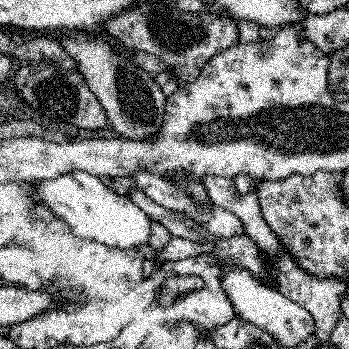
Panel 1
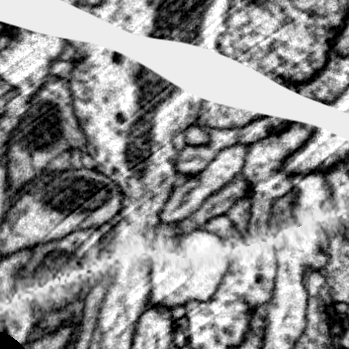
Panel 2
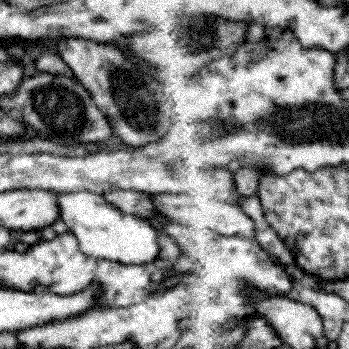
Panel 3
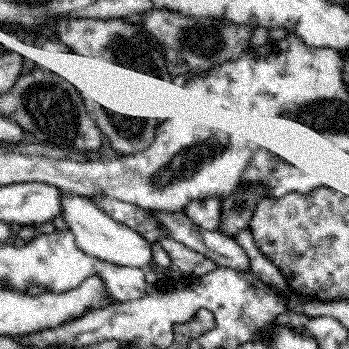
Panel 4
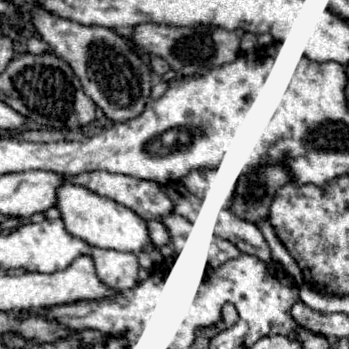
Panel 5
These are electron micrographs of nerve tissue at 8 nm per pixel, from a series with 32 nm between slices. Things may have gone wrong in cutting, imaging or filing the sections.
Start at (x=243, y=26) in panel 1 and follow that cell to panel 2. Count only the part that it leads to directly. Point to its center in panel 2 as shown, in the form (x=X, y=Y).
(x=62, y=69)

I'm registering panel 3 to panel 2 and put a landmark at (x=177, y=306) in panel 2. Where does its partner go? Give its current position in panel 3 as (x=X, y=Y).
(x=60, y=224)

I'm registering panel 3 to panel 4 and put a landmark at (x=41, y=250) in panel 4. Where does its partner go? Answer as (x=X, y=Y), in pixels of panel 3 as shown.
(x=42, y=256)

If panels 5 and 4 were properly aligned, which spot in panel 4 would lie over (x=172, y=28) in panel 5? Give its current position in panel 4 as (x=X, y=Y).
(x=184, y=19)

